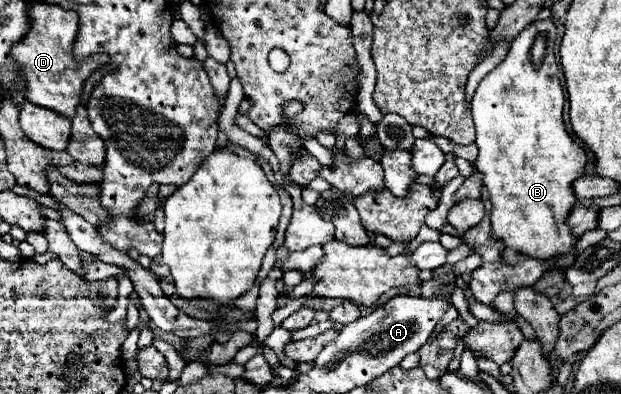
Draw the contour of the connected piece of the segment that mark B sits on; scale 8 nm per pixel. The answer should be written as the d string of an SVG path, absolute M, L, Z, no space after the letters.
M552 17L526 25L526 29L510 43L502 63L480 81L472 99L472 119L476 125L476 145L480 151L474 165L484 175L484 187L490 193L492 237L502 239L506 245L502 257L512 263L518 251L536 259L566 255L562 263L554 265L554 269L564 271L574 263L572 247L576 243L576 237L572 237L572 231L566 225L566 217L576 203L570 185L574 179L584 175L586 153L578 143L570 139L564 127L564 91L560 85L560 71L554 55L556 35L556 23Z

